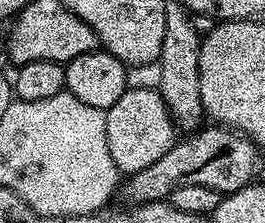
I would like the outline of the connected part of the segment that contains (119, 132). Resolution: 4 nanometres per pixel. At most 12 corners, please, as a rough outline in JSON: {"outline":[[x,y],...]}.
{"outline":[[129,87],[105,110],[120,174],[145,171],[175,146],[158,88]]}

